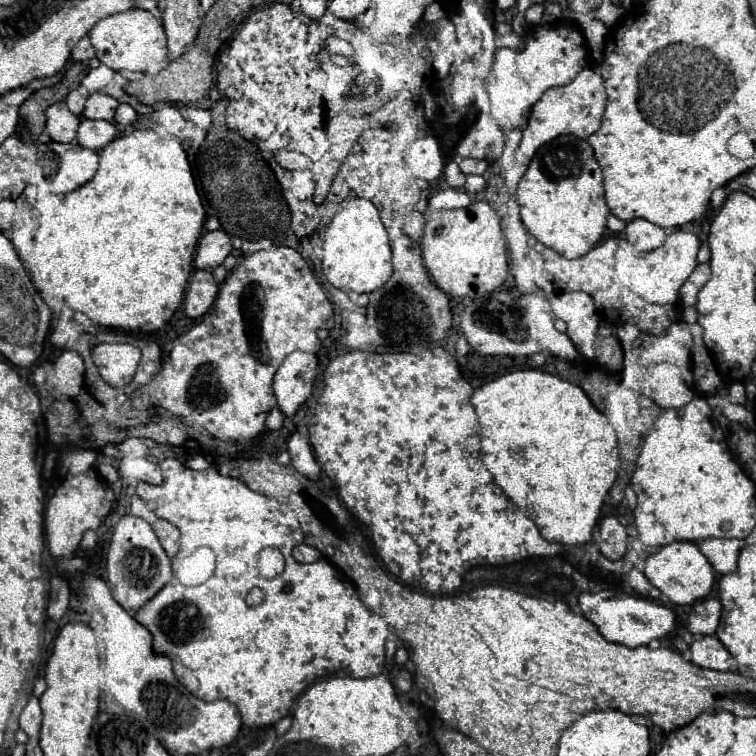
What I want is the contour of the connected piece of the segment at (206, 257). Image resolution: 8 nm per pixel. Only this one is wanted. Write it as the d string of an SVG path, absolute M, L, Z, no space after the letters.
M223 230L205 232L195 254L195 266L199 270L215 270L231 254L231 238Z

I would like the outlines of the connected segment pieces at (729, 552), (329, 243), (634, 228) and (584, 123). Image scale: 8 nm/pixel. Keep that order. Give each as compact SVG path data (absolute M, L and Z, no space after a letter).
M707 538L697 542L699 550L707 556L713 570L719 574L733 572L737 566L737 554L741 548L741 540L729 540L729 538Z
M347 198L337 206L337 214L323 236L323 274L331 286L359 294L379 290L393 274L387 232L369 200Z
M631 220L627 222L627 230L625 230L625 238L641 252L651 252L659 246L663 246L663 242L667 240L667 232L647 220Z
M597 66L584 67L567 86L549 88L539 98L539 102L533 106L527 128L523 130L523 138L515 150L515 160L521 172L527 170L529 160L533 158L537 148L543 146L545 142L557 136L563 136L563 134L573 134L577 138L589 138L593 132L597 132L603 122L605 106L607 106L607 88L603 86L603 76Z

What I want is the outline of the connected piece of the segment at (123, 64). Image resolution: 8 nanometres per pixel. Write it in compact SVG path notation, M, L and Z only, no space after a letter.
M133 8L129 12L113 14L107 18L101 18L89 32L91 44L97 50L97 58L101 64L109 66L115 72L121 70L133 70L133 72L147 72L147 68L155 62L161 62L167 56L167 44L165 44L165 32L157 24L151 12Z

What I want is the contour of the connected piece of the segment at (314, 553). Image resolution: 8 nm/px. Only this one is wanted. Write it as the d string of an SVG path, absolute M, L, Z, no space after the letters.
M299 544L299 546L295 546L295 550L293 550L293 558L297 560L297 562L313 562L313 560L317 560L321 554L319 554L319 550L315 550L313 546L307 546L307 544Z

